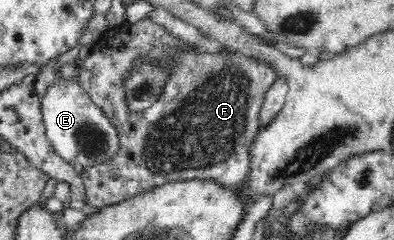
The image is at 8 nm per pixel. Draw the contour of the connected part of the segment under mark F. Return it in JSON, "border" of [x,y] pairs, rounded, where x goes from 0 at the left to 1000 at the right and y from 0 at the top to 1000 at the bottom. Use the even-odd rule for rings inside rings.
{"border":[[[373,67],[345,96],[325,96],[325,113],[310,121],[277,117],[234,217],[239,229],[259,229],[259,263],[249,279],[254,304],[244,304],[249,338],[203,346],[294,542],[299,621],[274,671],[239,675],[211,696],[206,746],[216,767],[226,854],[254,871],[279,863],[426,754],[538,742],[561,771],[594,775],[612,767],[637,721],[637,613],[650,592],[662,438],[680,371],[718,321],[701,275],[574,183],[563,183],[563,213],[528,221],[482,171],[442,154],[431,129],[421,129],[416,104]],[[355,271],[416,271],[424,325],[414,338],[401,413],[376,454],[348,471],[330,450],[320,338]]]}

